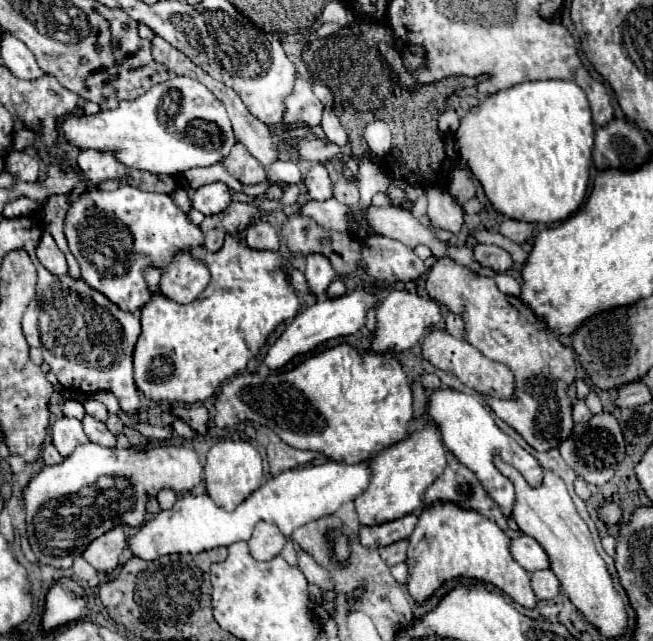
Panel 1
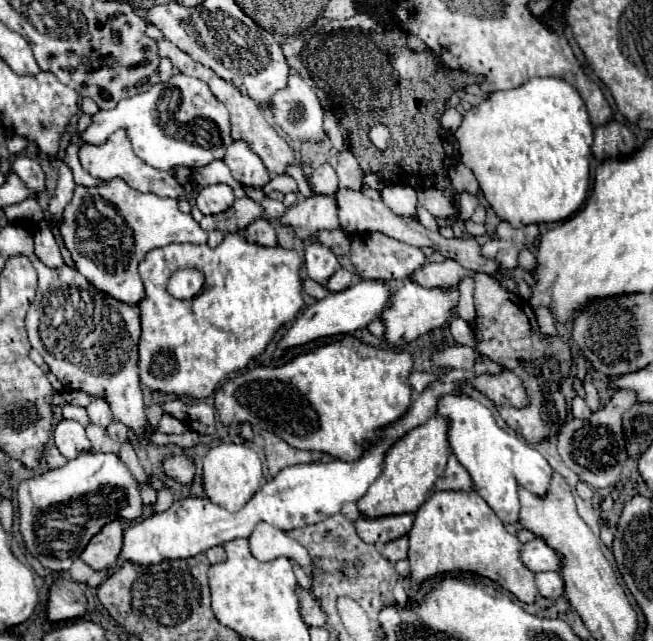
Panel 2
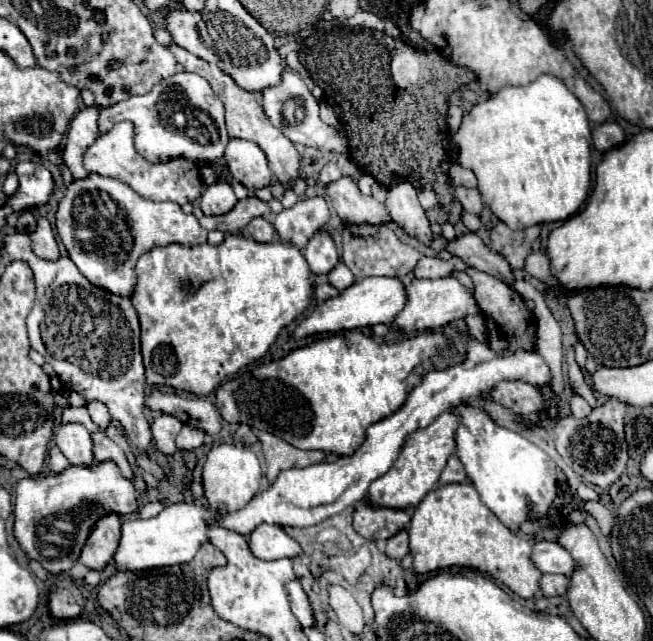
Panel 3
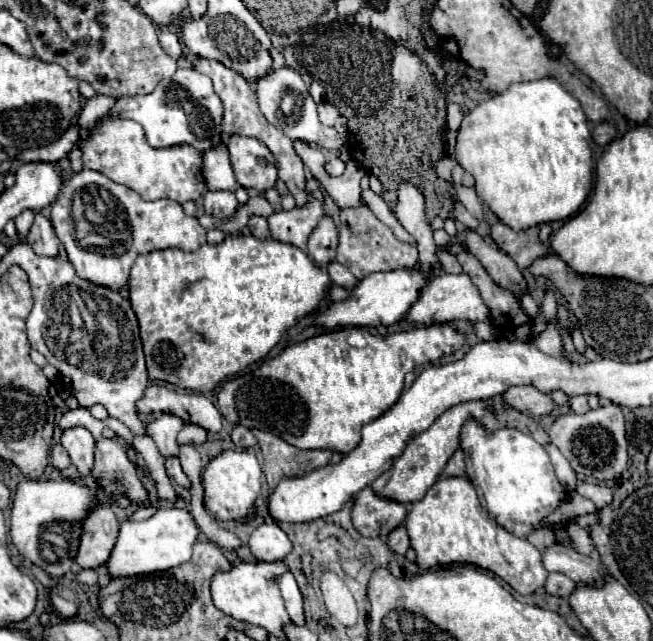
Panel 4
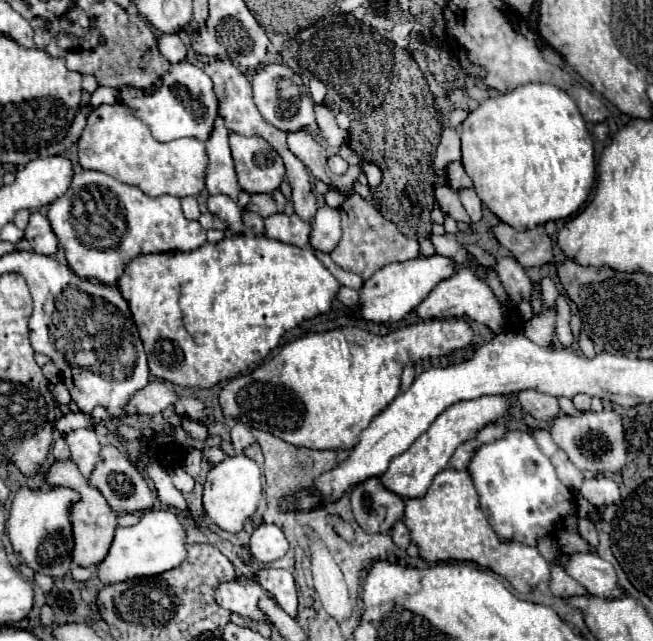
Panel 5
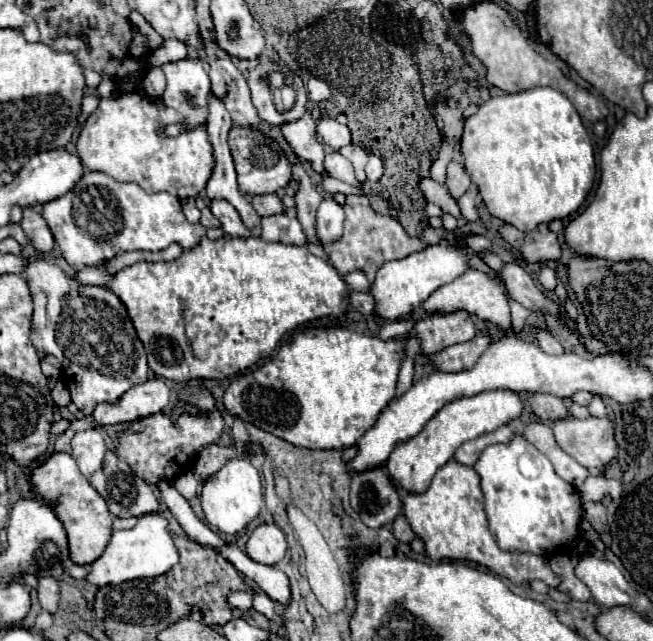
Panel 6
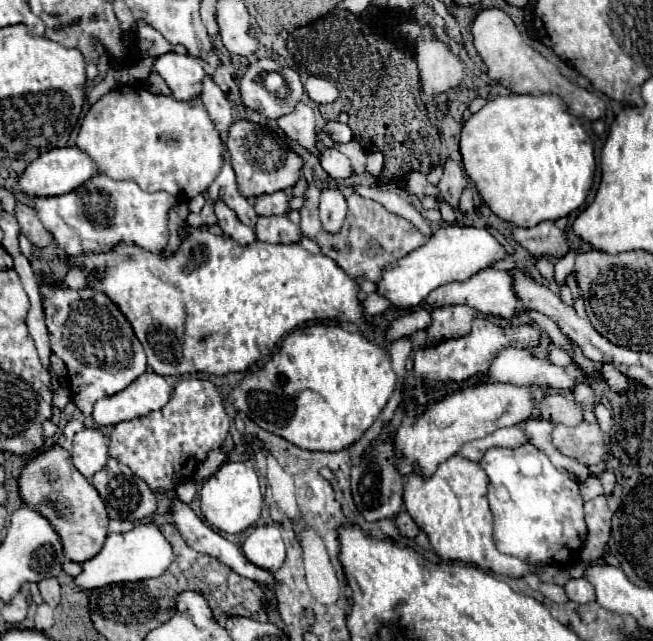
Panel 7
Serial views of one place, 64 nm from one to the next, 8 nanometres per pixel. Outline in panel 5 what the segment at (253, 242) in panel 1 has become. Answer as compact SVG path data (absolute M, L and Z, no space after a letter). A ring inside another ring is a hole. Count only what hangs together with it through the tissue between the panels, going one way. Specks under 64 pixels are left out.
M242 212L242 220L244 220L244 226L252 228L258 236L264 234L264 220L256 216L256 212Z

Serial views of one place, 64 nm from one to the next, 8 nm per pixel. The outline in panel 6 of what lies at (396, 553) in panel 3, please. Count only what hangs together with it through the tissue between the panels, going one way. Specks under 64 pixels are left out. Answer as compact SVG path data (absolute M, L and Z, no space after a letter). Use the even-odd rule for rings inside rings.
M400 514L400 516L394 520L392 532L394 532L394 536L396 536L400 542L412 542L414 536L416 536L414 530L410 528L410 524L408 524L408 520L406 520L404 514Z

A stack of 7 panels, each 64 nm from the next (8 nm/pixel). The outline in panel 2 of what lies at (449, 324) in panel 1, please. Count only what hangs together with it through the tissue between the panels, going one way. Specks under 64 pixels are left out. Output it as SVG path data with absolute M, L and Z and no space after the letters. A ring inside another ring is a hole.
M452 318L450 320L450 332L452 332L454 340L458 340L460 344L470 346L470 348L476 348L476 338L472 336L470 326L462 318Z

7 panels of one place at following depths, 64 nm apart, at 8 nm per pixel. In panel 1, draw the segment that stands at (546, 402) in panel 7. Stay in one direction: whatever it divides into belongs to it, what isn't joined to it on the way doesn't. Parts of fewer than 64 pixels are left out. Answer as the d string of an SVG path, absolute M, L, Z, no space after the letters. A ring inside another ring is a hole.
M432 330L426 334L424 344L422 344L422 356L436 368L454 374L456 378L460 378L466 386L474 388L476 392L480 392L482 396L494 396L494 398L502 398L502 400L512 400L516 396L514 390L514 374L508 366L488 360L486 356L482 356L472 344L458 340L454 336L450 336L448 332L440 332L440 330Z

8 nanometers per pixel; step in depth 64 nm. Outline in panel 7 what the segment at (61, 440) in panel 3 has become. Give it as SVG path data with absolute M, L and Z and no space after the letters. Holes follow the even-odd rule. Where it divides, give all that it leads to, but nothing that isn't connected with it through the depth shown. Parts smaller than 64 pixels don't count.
M84 428L74 436L72 462L90 480L108 460L106 438L96 428Z

